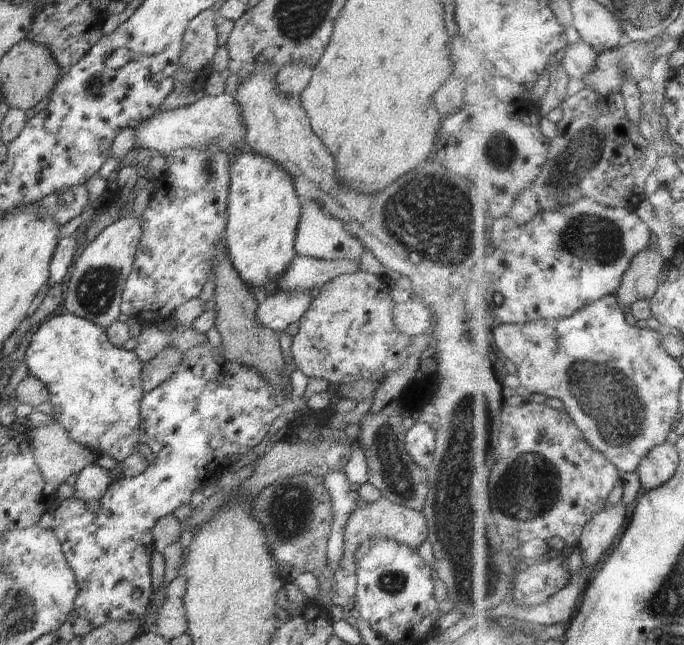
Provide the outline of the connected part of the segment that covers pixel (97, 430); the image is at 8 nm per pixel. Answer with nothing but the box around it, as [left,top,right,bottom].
[25,313,145,464]

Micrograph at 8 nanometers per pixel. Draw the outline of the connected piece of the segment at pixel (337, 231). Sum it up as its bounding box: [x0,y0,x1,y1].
[295,201,364,262]

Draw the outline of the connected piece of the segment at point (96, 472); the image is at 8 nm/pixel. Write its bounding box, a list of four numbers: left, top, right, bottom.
[74,462,110,504]

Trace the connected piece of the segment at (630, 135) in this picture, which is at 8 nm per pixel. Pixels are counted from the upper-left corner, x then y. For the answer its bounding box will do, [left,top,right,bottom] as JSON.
[536,86,660,211]

